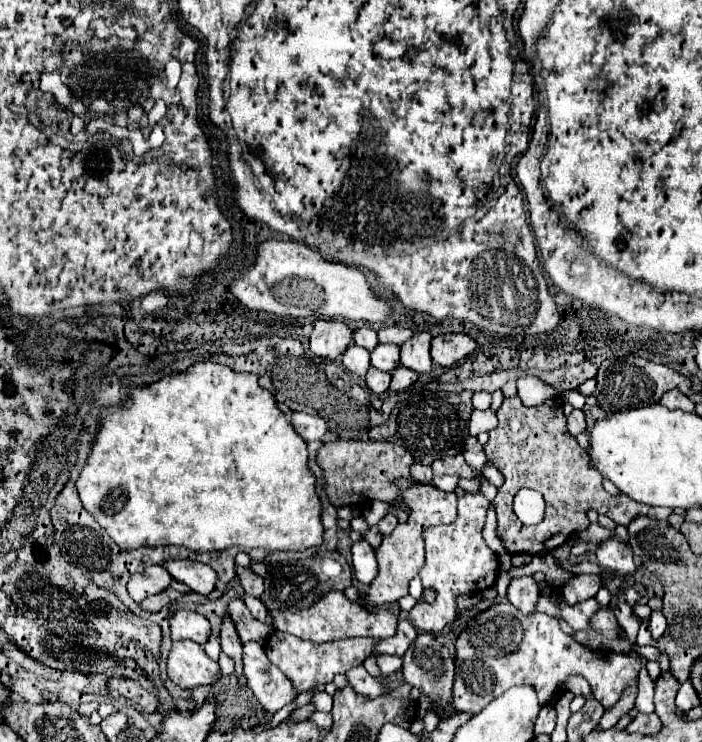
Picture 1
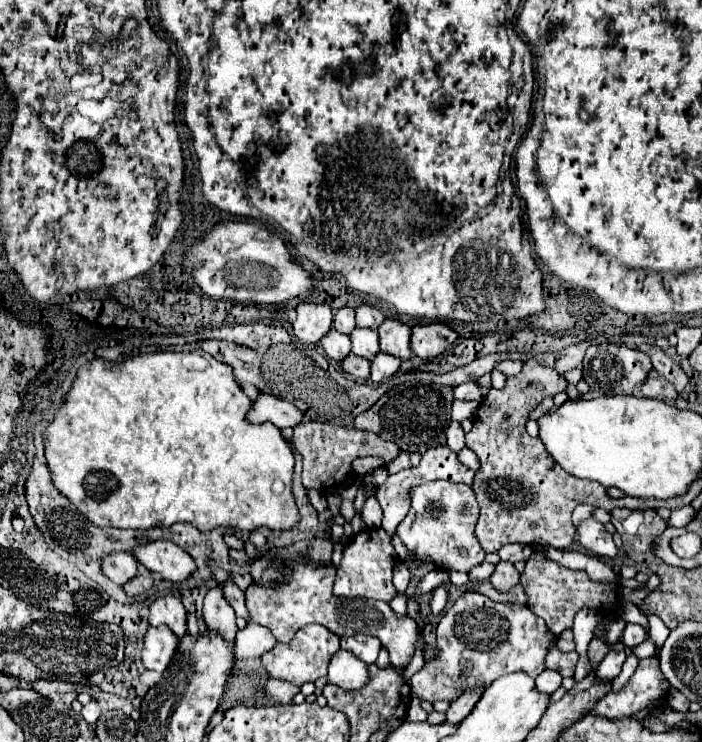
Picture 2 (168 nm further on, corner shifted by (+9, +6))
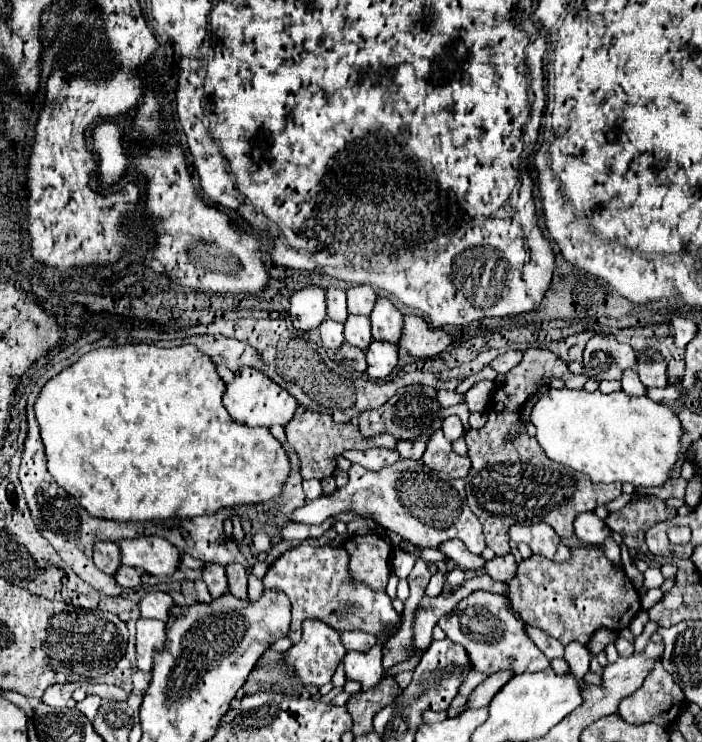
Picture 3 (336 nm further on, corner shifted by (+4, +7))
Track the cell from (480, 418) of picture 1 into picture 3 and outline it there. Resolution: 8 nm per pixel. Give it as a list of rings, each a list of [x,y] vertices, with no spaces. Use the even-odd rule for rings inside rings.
[[[438,391],[438,397],[444,403],[444,407],[452,407],[452,405],[458,405],[458,403],[466,403],[464,395],[460,395],[456,391]]]

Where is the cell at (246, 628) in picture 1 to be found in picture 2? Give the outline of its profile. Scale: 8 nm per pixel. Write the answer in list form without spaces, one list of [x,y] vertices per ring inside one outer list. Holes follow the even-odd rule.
[[[229,578],[225,584],[223,584],[223,592],[225,592],[225,598],[227,602],[233,606],[233,610],[237,612],[237,616],[243,616],[243,618],[249,618],[249,612],[245,608],[245,596],[243,596],[243,590],[239,590],[233,580]]]

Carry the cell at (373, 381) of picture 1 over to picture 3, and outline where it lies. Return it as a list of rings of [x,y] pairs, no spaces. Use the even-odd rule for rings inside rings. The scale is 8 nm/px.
[[[344,343],[344,345],[336,351],[336,359],[338,359],[340,363],[344,363],[344,365],[356,369],[356,371],[360,371],[360,373],[366,373],[366,367],[368,367],[368,365],[366,365],[366,353],[360,351],[358,347],[352,347],[352,345]]]

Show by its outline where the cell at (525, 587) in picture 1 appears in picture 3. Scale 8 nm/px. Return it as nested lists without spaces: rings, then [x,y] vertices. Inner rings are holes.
[[[508,553],[504,557],[494,557],[492,561],[486,561],[484,565],[484,571],[494,579],[494,581],[510,581],[516,571],[518,571],[518,565],[514,561],[514,555]]]

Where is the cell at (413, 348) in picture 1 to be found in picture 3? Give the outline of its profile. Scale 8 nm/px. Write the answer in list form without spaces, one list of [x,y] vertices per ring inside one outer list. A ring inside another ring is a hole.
[[[380,297],[374,305],[374,311],[370,313],[372,321],[372,337],[376,341],[386,341],[392,345],[400,343],[402,327],[404,327],[404,315],[386,299]]]

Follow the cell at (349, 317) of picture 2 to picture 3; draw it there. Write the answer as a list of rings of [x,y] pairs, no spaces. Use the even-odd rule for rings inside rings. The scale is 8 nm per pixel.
[[[328,289],[326,291],[326,305],[328,305],[328,317],[344,323],[348,319],[348,309],[346,309],[346,293],[342,289]]]

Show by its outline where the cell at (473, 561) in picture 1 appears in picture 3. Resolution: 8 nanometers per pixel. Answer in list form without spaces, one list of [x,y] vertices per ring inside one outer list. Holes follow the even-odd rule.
[[[398,461],[382,471],[368,471],[362,465],[352,465],[350,481],[346,487],[336,489],[332,497],[322,495],[316,501],[308,501],[302,509],[290,513],[290,519],[296,523],[310,523],[320,525],[330,515],[340,515],[342,511],[352,511],[360,515],[372,515],[378,525],[388,531],[398,533],[402,539],[438,549],[448,539],[462,539],[464,545],[474,553],[482,555],[484,551],[484,537],[480,529],[478,517],[466,505],[464,493],[464,479],[442,479],[440,473],[420,467],[420,461]]]

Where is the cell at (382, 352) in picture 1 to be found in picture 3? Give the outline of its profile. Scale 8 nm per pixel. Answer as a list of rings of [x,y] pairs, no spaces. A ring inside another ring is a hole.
[[[348,315],[344,323],[344,333],[346,333],[346,343],[358,347],[358,349],[368,349],[368,345],[374,341],[372,339],[372,327],[370,327],[370,317],[358,317],[358,315]]]

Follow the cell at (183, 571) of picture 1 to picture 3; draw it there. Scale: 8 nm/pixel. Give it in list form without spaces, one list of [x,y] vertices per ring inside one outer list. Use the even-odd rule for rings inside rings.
[[[136,537],[120,541],[122,565],[140,567],[150,575],[172,575],[180,567],[180,549],[162,537]]]

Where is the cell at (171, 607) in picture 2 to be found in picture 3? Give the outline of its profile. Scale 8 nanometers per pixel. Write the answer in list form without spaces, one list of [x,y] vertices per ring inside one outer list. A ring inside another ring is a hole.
[[[148,593],[140,601],[140,611],[142,617],[146,619],[160,619],[160,621],[170,621],[174,609],[174,599],[168,593]]]

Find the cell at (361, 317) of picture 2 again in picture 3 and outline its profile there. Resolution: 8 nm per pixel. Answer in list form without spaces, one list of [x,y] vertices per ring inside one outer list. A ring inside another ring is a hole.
[[[358,285],[346,291],[348,295],[348,313],[350,315],[370,315],[376,305],[376,291],[368,285]]]

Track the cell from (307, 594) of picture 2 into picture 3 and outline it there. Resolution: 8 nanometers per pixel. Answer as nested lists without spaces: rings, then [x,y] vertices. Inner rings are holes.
[[[308,543],[282,553],[276,563],[270,565],[262,583],[266,589],[278,589],[290,599],[292,625],[288,639],[292,643],[300,641],[304,619],[320,619],[338,633],[364,631],[376,637],[388,635],[390,629],[400,623],[400,615],[394,611],[386,591],[372,591],[364,585],[350,585],[346,569],[348,553],[344,547],[312,547]]]

